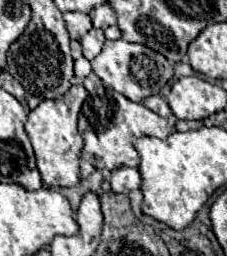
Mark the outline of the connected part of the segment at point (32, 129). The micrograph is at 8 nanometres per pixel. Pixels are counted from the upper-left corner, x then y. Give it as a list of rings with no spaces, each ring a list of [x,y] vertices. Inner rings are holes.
[[[73,85],[61,99],[41,101],[29,113],[25,131],[35,149],[37,169],[47,187],[53,187],[53,189],[73,187],[81,181],[79,157],[81,157],[81,149],[83,149],[83,139],[81,139],[81,133],[77,131],[77,115],[81,111],[85,99],[87,99],[87,89],[83,85]]]

